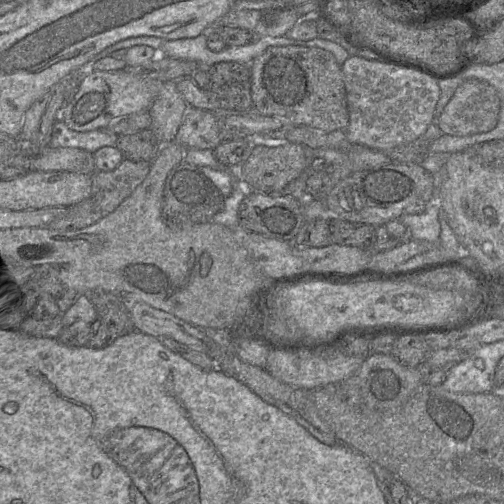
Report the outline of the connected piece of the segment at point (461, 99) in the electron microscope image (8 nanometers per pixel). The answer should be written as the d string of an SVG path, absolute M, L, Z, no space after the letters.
M468 79L457 87L435 122L444 134L458 137L470 136L493 130L498 122L499 111L500 98L495 88L485 81Z

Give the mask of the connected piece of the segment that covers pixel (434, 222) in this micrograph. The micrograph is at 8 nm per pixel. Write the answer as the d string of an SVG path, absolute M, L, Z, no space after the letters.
M433 197L425 210L417 214L405 213L399 219L410 230L412 239L437 244L440 239L440 197Z

